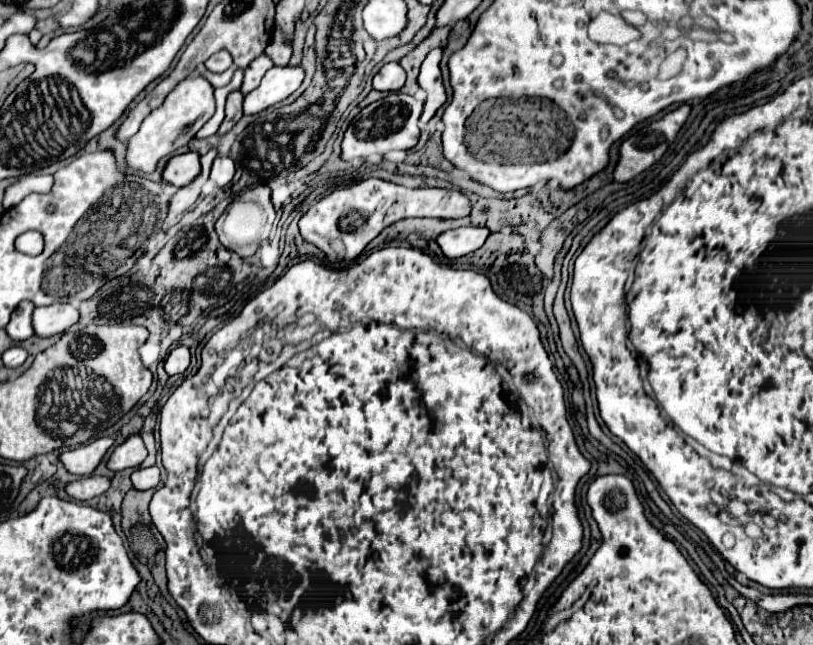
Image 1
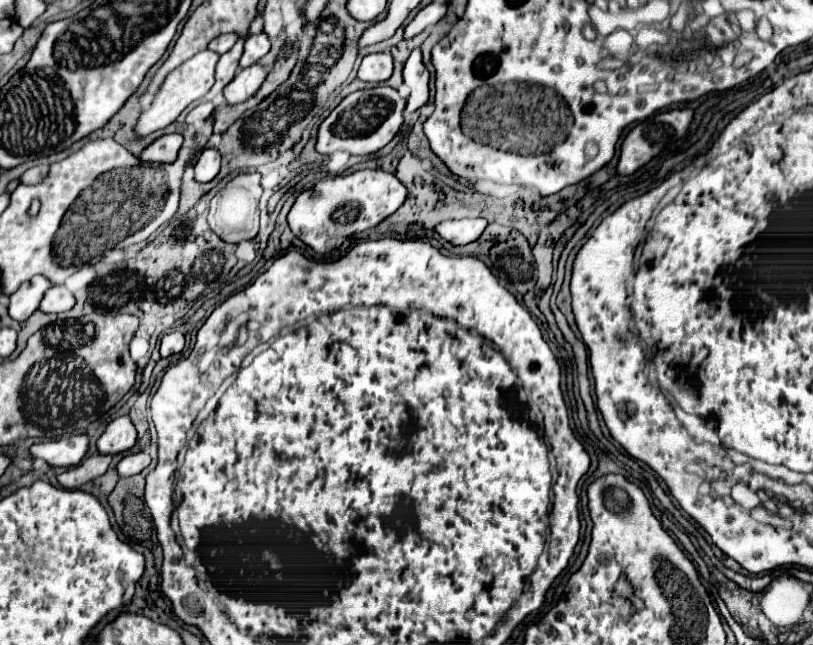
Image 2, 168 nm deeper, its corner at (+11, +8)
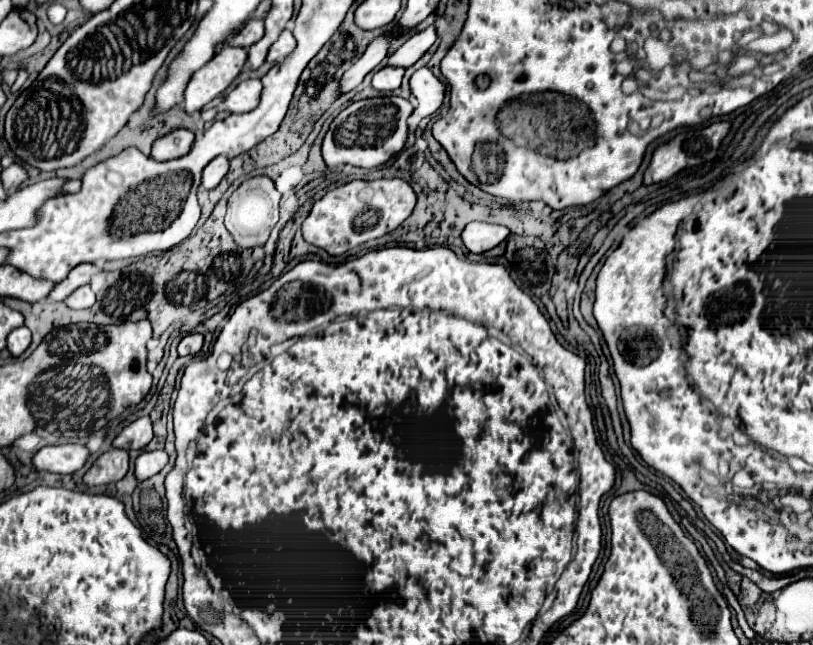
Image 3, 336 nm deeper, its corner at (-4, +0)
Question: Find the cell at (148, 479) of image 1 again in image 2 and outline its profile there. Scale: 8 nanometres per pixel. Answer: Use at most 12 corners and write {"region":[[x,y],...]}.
{"region":[[133,452],[117,464],[119,476],[139,474],[149,466],[147,452]]}

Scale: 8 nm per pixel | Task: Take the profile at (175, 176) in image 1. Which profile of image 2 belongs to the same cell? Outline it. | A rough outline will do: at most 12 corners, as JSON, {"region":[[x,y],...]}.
{"region":[[163,134],[139,154],[143,162],[175,162],[183,136]]}

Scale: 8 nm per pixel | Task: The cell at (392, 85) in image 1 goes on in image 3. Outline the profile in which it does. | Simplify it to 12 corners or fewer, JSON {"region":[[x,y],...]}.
{"region":[[384,66],[372,78],[372,86],[394,92],[404,78],[402,66]]}

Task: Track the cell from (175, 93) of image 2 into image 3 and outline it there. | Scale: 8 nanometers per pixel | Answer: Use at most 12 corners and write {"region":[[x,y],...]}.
{"region":[[226,46],[196,70],[186,114],[202,110],[242,72],[246,48]]}

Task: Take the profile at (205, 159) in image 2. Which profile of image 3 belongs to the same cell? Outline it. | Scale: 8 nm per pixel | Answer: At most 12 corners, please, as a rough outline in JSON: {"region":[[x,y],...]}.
{"region":[[216,156],[202,174],[206,190],[216,188],[230,170],[226,156]]}

